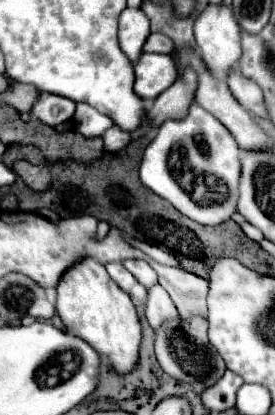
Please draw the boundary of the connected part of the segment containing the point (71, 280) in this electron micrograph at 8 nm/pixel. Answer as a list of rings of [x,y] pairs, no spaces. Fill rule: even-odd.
[[[81,258],[67,268],[57,286],[57,314],[69,332],[89,342],[117,372],[129,372],[139,358],[141,324],[125,290],[119,290],[97,258]]]

